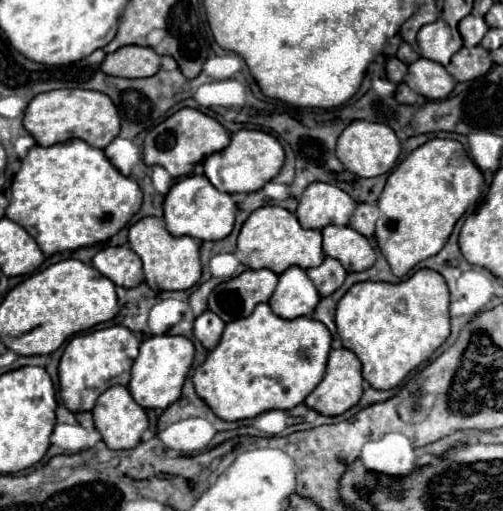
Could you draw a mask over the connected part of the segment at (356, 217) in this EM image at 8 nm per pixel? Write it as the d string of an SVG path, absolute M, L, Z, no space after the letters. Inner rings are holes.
M358 204L352 218L350 226L360 232L366 238L374 238L374 224L378 220L378 206L376 204Z

